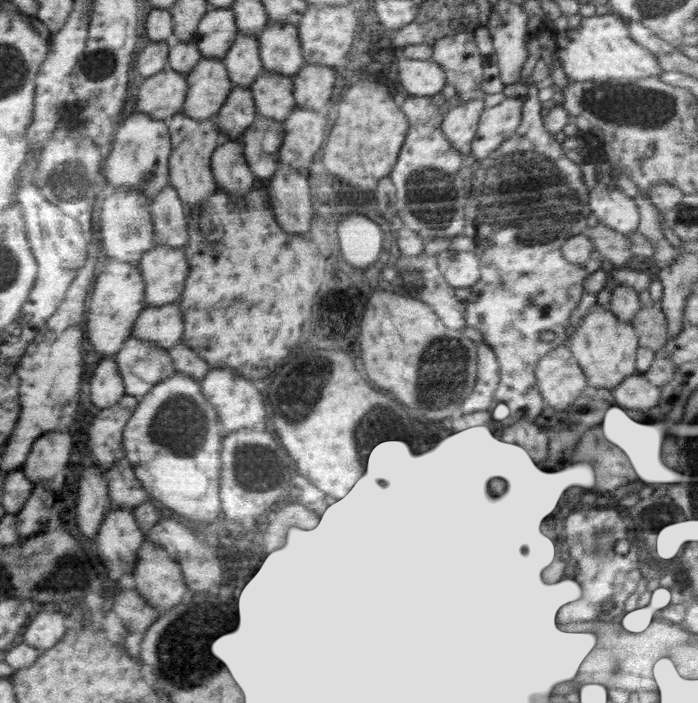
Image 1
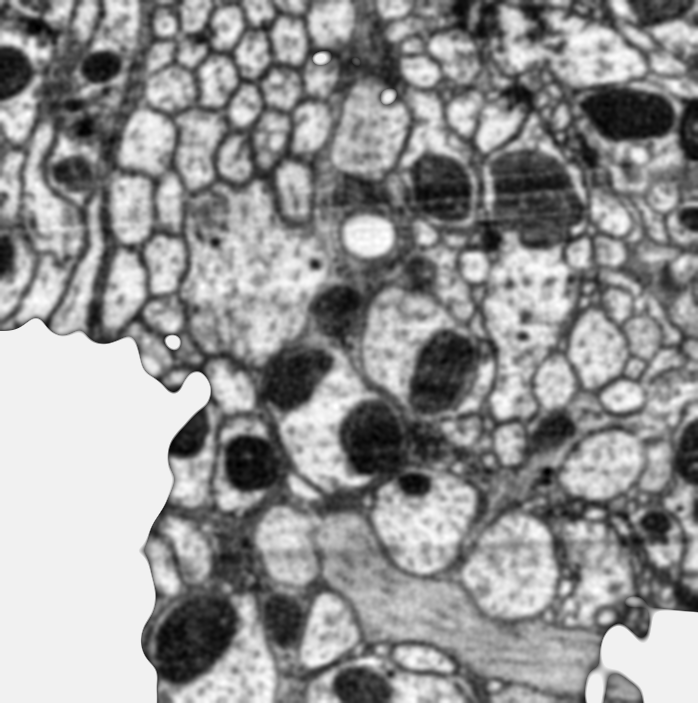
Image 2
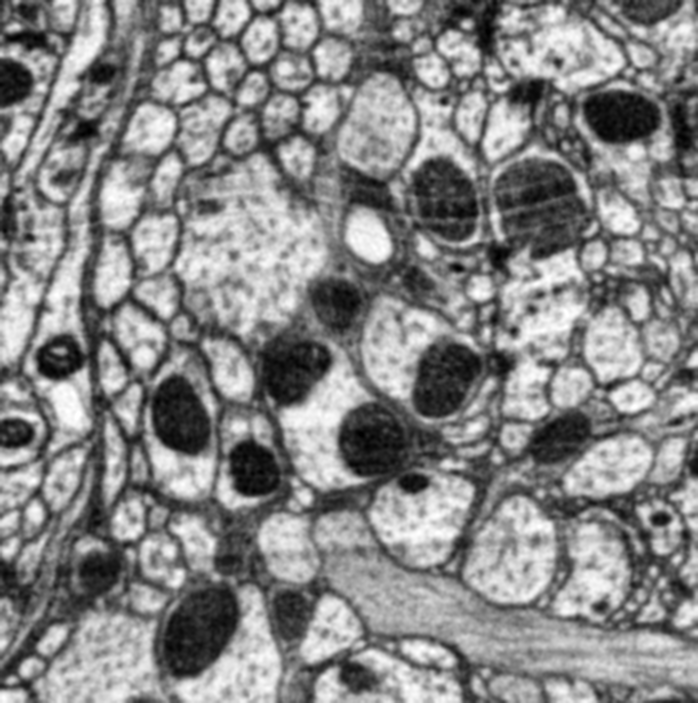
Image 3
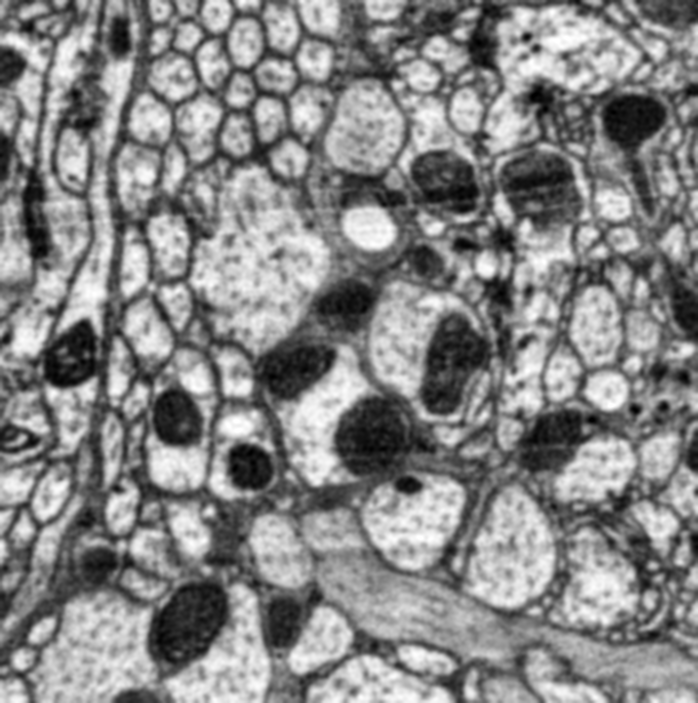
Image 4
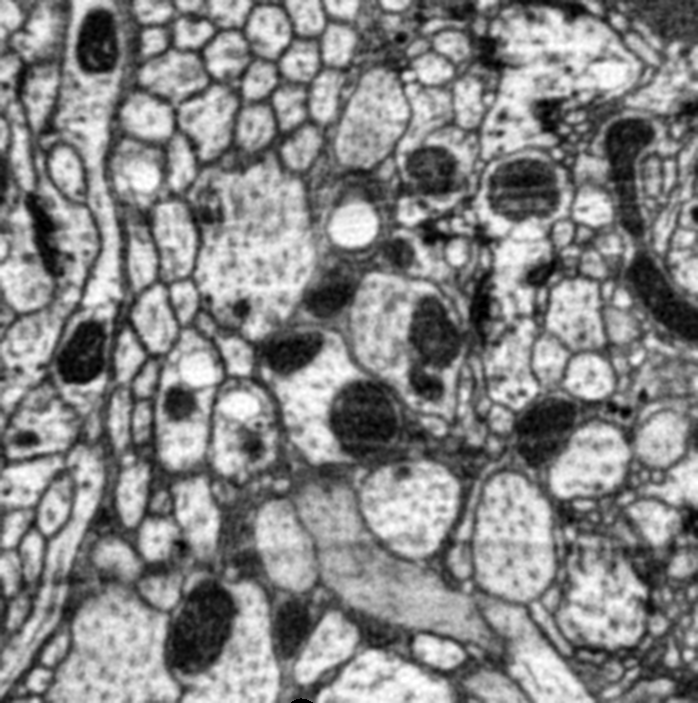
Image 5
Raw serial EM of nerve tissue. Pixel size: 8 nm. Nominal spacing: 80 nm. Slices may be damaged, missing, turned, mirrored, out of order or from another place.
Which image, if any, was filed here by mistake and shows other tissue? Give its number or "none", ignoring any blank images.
none

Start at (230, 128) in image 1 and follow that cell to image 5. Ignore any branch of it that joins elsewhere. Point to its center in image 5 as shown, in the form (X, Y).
(259, 84)

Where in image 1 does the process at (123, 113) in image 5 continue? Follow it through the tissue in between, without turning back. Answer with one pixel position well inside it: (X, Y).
(140, 154)

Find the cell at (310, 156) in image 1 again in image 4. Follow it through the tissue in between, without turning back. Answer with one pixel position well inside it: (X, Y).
(306, 106)

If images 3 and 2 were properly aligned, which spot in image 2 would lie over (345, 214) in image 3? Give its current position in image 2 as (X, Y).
(343, 219)

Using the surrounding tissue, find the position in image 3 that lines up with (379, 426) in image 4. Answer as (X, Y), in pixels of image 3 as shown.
(377, 426)

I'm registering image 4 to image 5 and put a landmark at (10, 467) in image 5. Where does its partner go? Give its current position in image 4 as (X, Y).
(5, 468)

